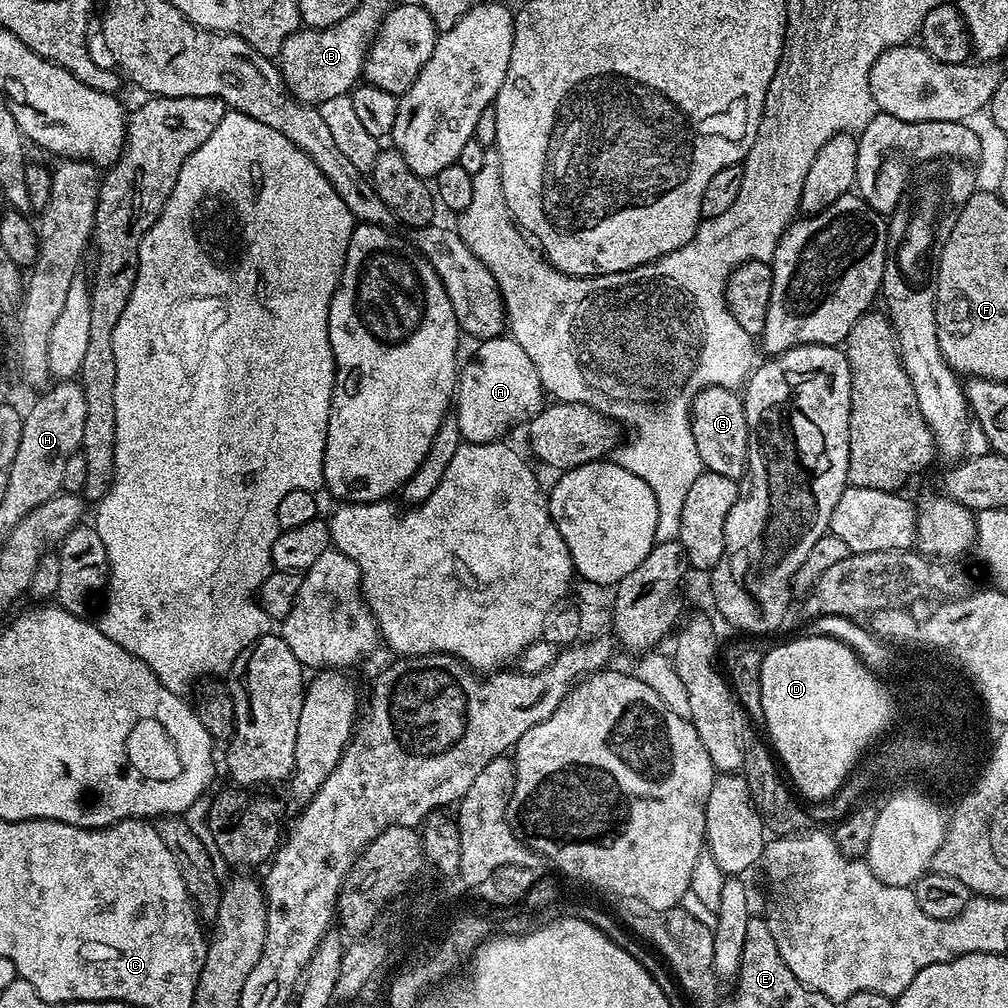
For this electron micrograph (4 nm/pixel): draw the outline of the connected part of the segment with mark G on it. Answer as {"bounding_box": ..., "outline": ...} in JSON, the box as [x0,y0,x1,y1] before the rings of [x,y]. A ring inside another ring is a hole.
{"bounding_box":[692,388,748,482],"outline":[[[703,388],[692,400],[692,429],[698,454],[705,469],[737,482],[748,468],[748,427],[739,391],[731,388]]]}

